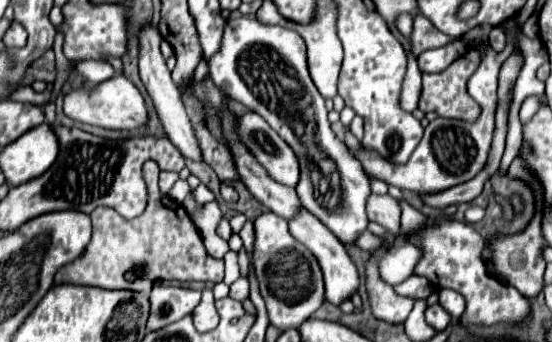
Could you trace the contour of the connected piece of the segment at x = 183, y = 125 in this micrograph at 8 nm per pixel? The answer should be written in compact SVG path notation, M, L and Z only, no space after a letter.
M148 26L142 34L140 34L140 78L148 90L148 94L152 96L154 104L156 104L156 110L158 110L158 116L160 116L160 122L164 126L164 130L168 132L170 136L170 142L188 158L192 160L202 160L200 158L200 150L198 150L198 144L196 144L196 136L194 136L194 130L192 130L192 124L186 116L186 110L182 106L182 100L180 100L180 94L178 94L178 88L174 88L174 82L170 78L170 70L166 66L166 60L162 58L162 52L160 52L160 32L152 26Z

